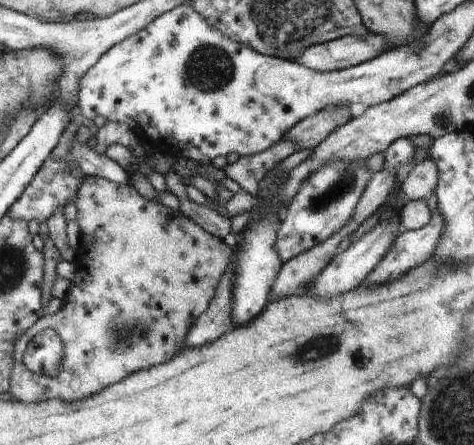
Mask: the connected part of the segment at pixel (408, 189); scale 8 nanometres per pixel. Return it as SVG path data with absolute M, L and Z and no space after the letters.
M429 157L412 167L410 174L406 175L406 180L402 182L402 193L412 201L427 201L435 193L438 181L437 164Z

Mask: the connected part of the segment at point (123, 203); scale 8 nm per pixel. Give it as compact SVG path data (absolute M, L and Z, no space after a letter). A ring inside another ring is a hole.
M89 175L83 182L79 199L76 200L75 205L77 208L76 221L80 233L77 261L74 263L77 269L74 278L69 281L64 303L56 314L44 315L34 326L27 328L28 332L24 332L24 336L20 336L20 344L16 344L16 372L12 372L12 392L8 392L7 396L22 403L38 404L50 399L68 400L68 402L88 399L90 396L94 396L111 387L112 384L119 383L120 380L136 371L143 371L172 360L174 356L184 349L183 344L184 340L186 340L188 328L202 316L203 312L206 312L210 301L214 298L217 284L223 274L224 264L233 254L233 247L226 245L223 239L206 232L196 221L188 218L181 209L171 209L156 201L147 200L144 196L140 196L138 191L130 184L116 184L112 181ZM46 328L52 328L58 333L64 347L62 358L60 358L62 360L60 362L61 372L54 377L32 372L23 361L23 353L33 336L46 330Z

